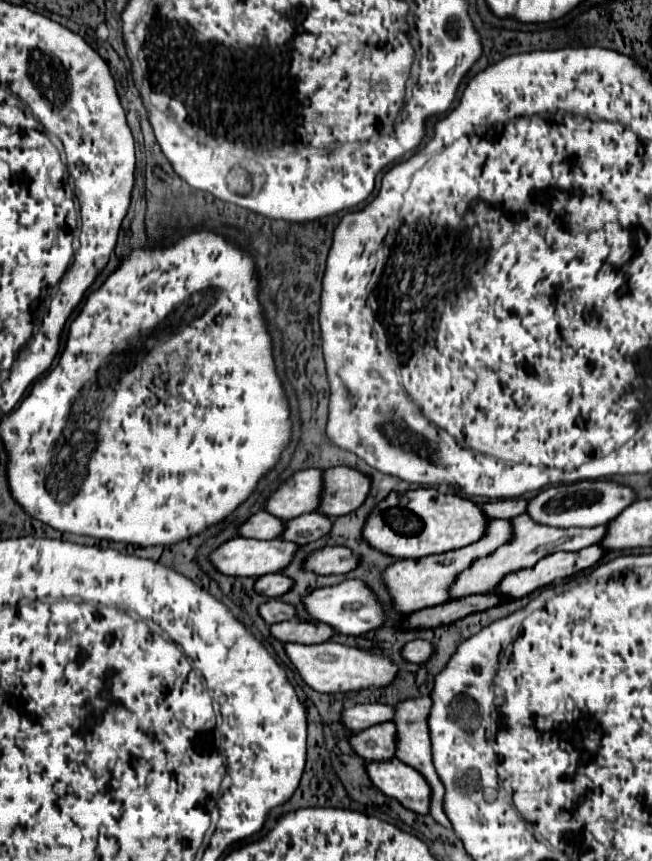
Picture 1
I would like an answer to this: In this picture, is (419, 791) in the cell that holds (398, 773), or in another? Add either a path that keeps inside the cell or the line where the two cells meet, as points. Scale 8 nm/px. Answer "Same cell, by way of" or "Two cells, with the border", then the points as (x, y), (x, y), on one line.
Same cell, by way of (410, 779)

